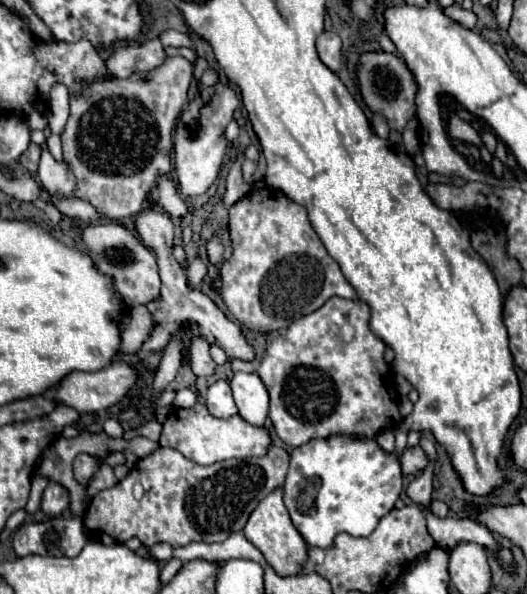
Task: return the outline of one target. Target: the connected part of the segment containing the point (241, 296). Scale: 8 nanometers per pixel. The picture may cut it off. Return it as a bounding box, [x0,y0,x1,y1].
[219,187,357,333]

